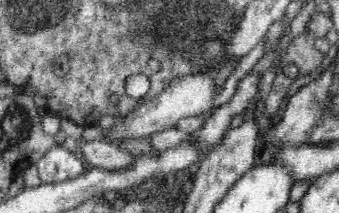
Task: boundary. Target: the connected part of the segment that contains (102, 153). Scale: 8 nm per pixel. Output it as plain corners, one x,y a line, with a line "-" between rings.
78,137
77,142
86,158
86,164
90,164
92,168
115,171
129,167
135,159
134,154
106,141
85,140
84,137

